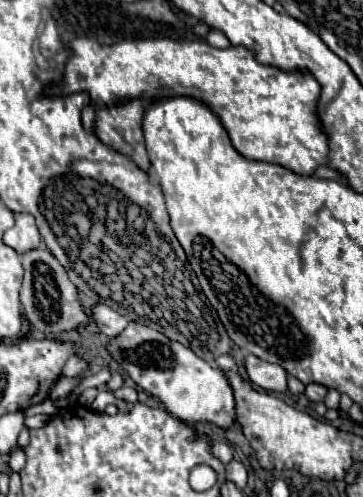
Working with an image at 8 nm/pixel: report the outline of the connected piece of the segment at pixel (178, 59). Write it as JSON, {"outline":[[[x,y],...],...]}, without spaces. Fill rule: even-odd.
{"outline":[[[78,37],[68,43],[72,55],[68,57],[64,79],[60,85],[46,89],[52,95],[68,95],[78,91],[90,93],[90,105],[82,111],[82,123],[86,129],[94,131],[94,107],[112,105],[126,99],[142,99],[152,103],[154,99],[172,95],[190,95],[204,101],[224,123],[232,145],[246,159],[268,161],[294,171],[300,177],[312,177],[316,167],[328,163],[328,135],[322,131],[322,121],[318,117],[320,83],[306,71],[294,69],[284,71],[280,67],[262,65],[256,61],[254,53],[246,47],[216,49],[200,41],[172,41],[172,39],[140,39],[140,41],[118,41],[114,45],[100,45],[98,41]]]}

